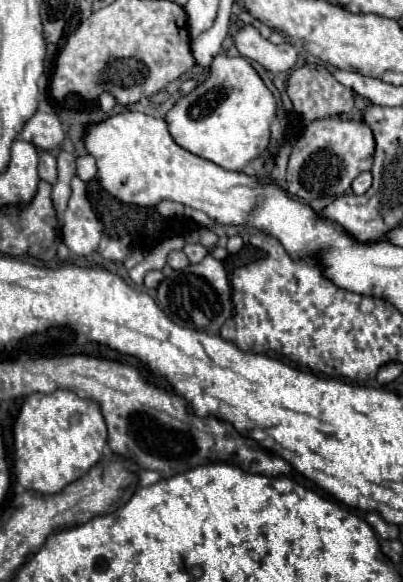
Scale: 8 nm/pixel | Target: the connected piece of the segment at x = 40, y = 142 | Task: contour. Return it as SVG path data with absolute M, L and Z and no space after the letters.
M37 110L35 116L27 120L27 124L23 126L19 138L35 144L39 150L49 152L49 150L55 150L63 142L65 132L59 118L53 112Z

